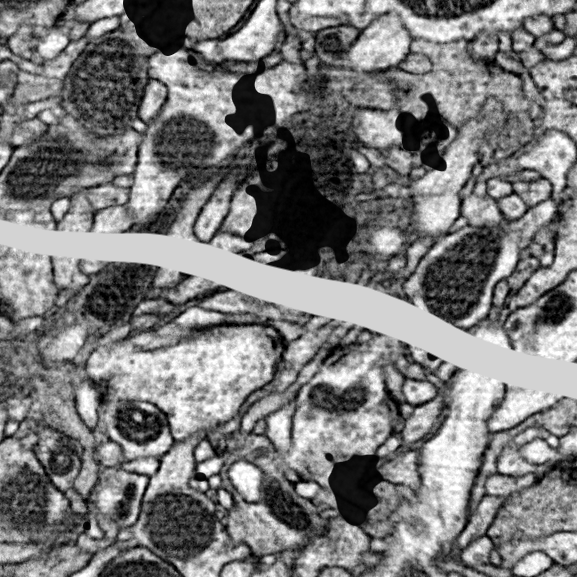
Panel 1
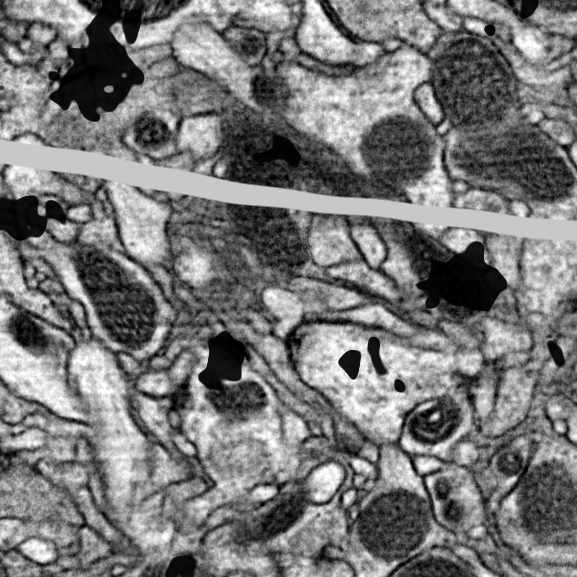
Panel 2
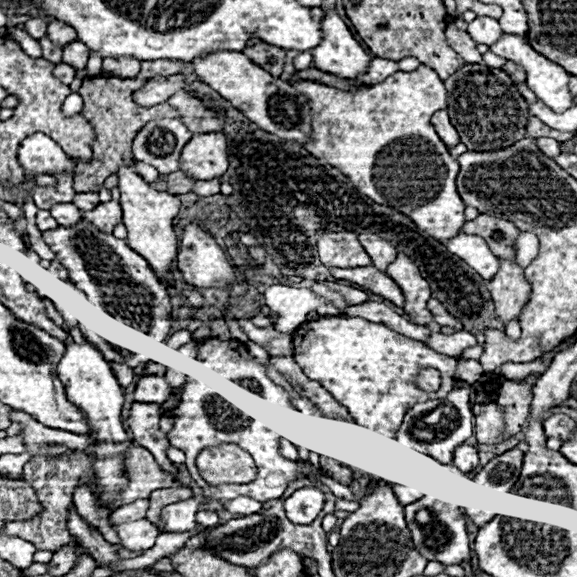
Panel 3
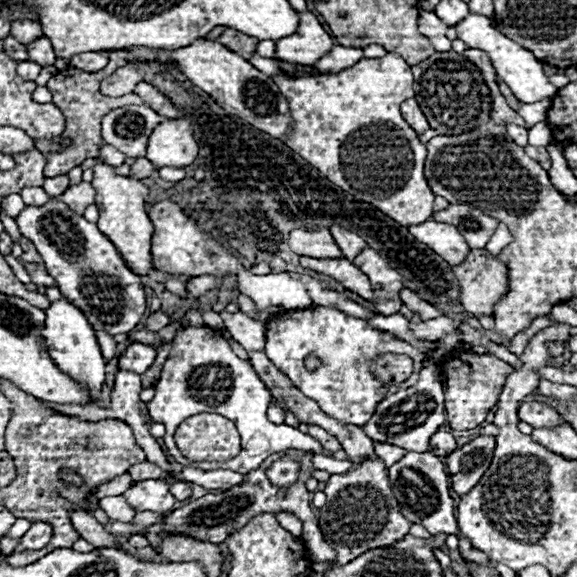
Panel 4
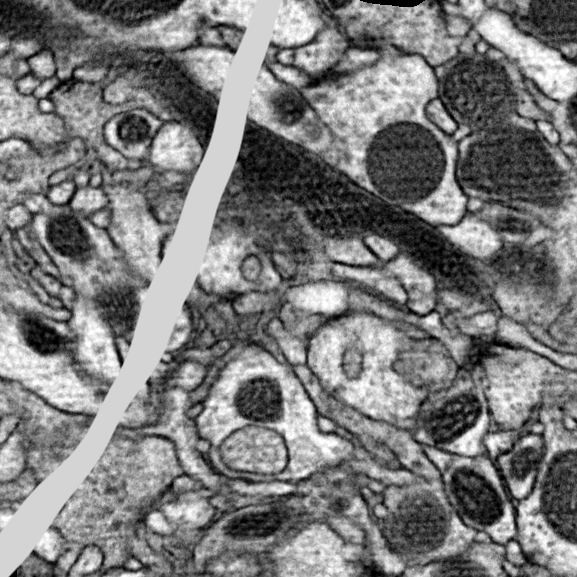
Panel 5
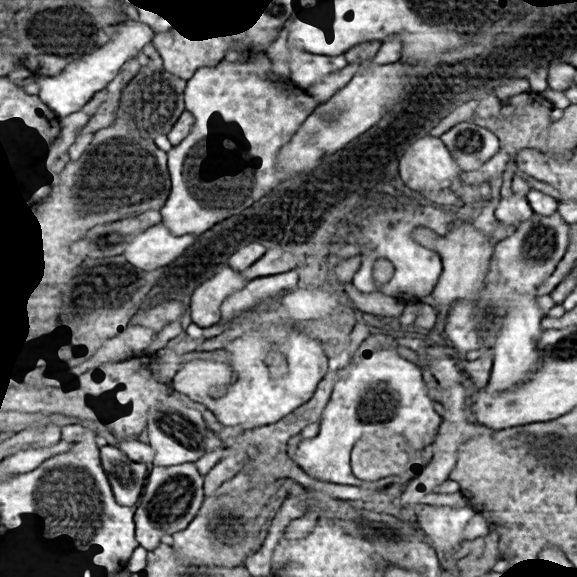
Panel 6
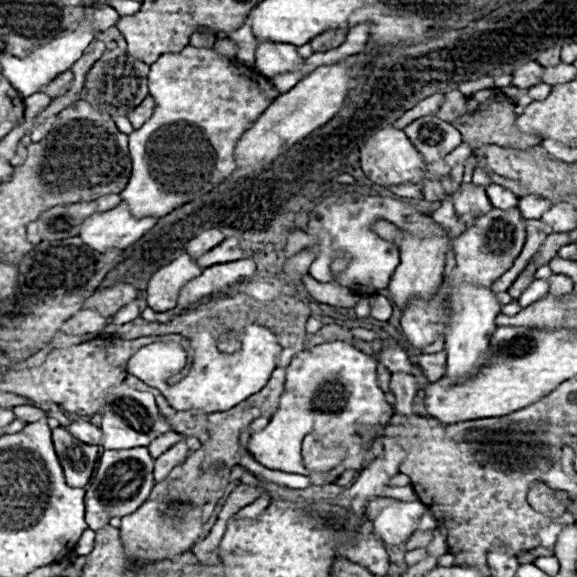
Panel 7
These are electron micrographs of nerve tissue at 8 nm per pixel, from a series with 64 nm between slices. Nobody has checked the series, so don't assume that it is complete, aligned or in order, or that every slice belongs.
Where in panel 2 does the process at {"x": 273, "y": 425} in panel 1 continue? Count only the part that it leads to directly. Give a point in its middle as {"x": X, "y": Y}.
{"x": 297, "y": 427}

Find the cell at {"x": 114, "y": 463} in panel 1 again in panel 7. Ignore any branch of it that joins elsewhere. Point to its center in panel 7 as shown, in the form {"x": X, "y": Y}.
{"x": 84, "y": 431}

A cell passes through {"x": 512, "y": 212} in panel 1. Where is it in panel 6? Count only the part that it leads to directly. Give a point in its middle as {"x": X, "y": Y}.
{"x": 571, "y": 211}

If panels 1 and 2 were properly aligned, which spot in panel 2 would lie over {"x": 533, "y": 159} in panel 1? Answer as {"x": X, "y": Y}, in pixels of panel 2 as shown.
{"x": 46, "y": 185}

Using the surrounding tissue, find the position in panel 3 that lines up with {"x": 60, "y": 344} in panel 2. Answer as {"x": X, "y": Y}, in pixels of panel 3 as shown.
{"x": 52, "y": 353}

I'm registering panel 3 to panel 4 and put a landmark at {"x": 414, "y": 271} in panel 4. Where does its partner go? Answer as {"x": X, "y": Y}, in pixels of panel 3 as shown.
{"x": 444, "y": 283}

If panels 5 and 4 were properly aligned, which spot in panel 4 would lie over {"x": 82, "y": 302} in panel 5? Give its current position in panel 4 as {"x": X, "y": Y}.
{"x": 64, "y": 292}

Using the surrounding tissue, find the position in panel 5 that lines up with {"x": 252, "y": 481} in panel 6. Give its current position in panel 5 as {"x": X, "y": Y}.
{"x": 393, "y": 477}

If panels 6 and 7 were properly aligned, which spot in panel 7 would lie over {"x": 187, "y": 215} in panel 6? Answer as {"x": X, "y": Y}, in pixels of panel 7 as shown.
{"x": 146, "y": 199}

